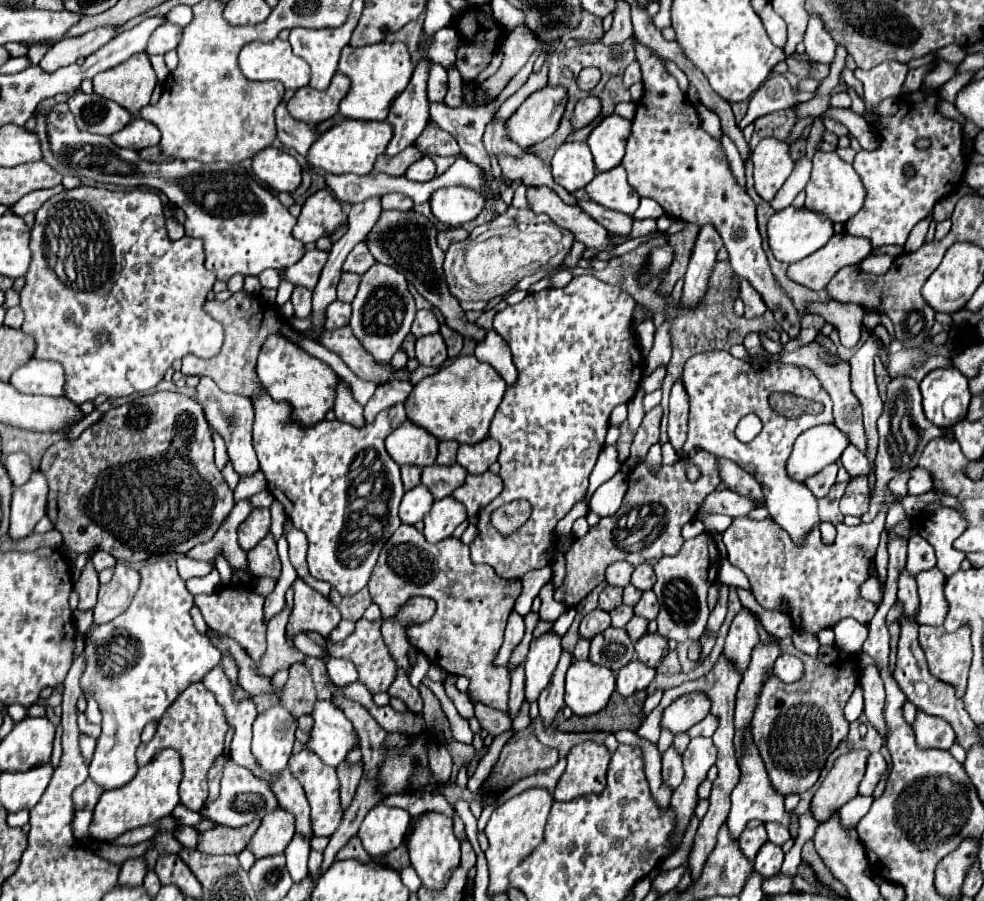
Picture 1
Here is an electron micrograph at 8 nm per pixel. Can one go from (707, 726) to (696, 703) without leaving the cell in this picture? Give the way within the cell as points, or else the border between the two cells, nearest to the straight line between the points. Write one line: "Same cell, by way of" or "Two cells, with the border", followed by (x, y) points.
Two cells, with the border (686, 733), (692, 726), (694, 726), (694, 724), (698, 724), (698, 722), (701, 722), (710, 713)

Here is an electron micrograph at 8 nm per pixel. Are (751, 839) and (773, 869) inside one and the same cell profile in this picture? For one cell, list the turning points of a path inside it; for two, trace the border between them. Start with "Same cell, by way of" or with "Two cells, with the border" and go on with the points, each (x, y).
Two cells, with the border (753, 861), (756, 859), (756, 854), (758, 853), (758, 850), (760, 850), (760, 848), (768, 841)

